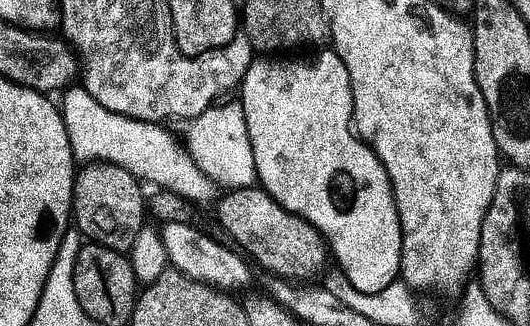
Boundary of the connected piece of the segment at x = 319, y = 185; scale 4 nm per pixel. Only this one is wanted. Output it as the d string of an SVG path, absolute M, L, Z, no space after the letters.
M321 52L318 58L313 58L310 62L273 62L277 60L261 60L265 62L260 62L260 60L254 60L250 64L250 68L248 72L246 72L246 76L243 82L241 82L239 86L239 101L246 110L246 118L247 118L247 128L250 130L250 140L251 144L254 148L255 154L255 164L257 165L258 170L258 179L262 189L266 190L268 194L274 198L285 209L287 212L291 212L295 216L299 216L303 220L307 220L310 222L313 227L318 230L319 233L323 235L325 241L332 253L335 255L336 265L339 267L342 274L347 276L347 280L351 285L356 288L359 292L363 292L364 294L378 294L379 292L383 292L388 288L391 283L398 281L402 277L401 275L401 257L403 256L403 238L404 236L401 234L401 224L400 224L400 216L397 211L397 201L395 200L395 196L393 195L393 185L391 184L391 180L389 179L389 173L385 171L383 168L383 164L377 159L377 154L373 151L372 146L366 146L364 142L361 141L360 137L355 133L355 123L353 120L353 85L351 84L351 80L349 79L349 73L347 72L347 68L343 64L343 60L341 59L336 52Z

